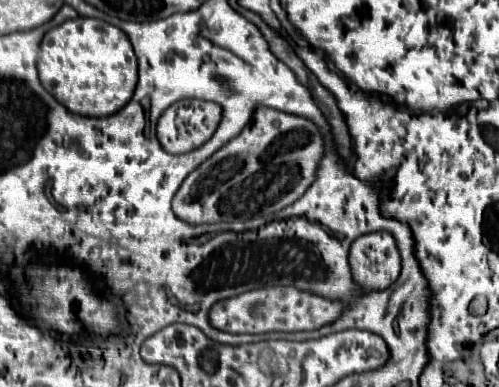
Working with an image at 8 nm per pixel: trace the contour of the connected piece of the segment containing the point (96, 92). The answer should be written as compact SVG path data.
M74 18L50 28L38 54L40 84L70 112L82 116L110 116L128 104L138 82L138 64L124 32L96 18Z

